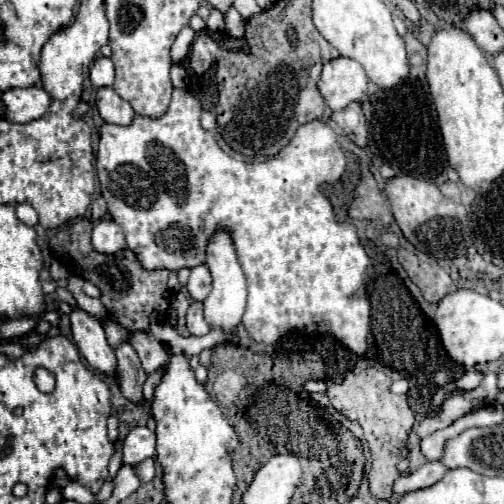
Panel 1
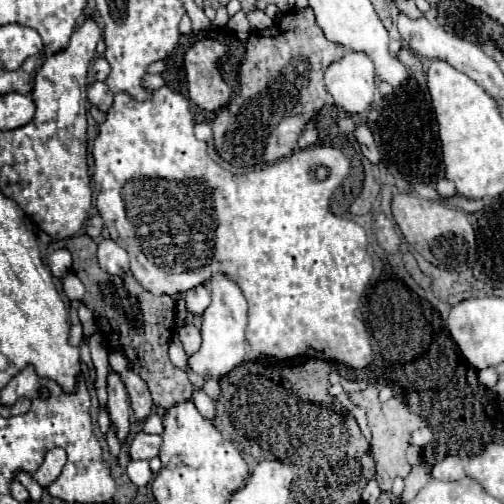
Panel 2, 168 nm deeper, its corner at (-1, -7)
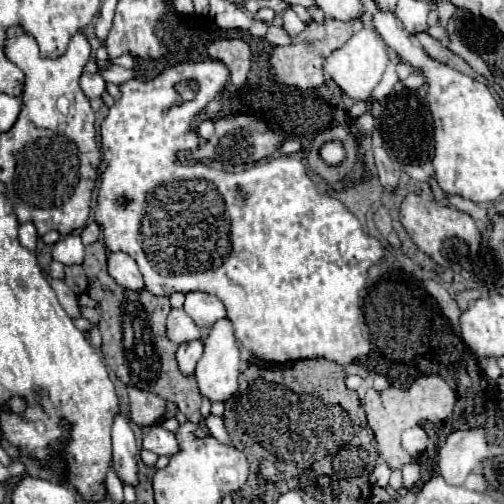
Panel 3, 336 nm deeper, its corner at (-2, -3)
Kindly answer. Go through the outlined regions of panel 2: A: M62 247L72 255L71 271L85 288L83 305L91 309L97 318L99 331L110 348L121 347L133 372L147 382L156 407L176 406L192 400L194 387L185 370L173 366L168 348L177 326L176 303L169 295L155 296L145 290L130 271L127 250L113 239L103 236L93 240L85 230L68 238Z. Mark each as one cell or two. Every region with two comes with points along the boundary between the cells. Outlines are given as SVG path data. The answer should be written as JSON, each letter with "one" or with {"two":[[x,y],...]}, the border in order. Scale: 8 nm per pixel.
{"A":{"two":[[97,241],[96,257],[104,270],[110,274],[129,271]]}}

